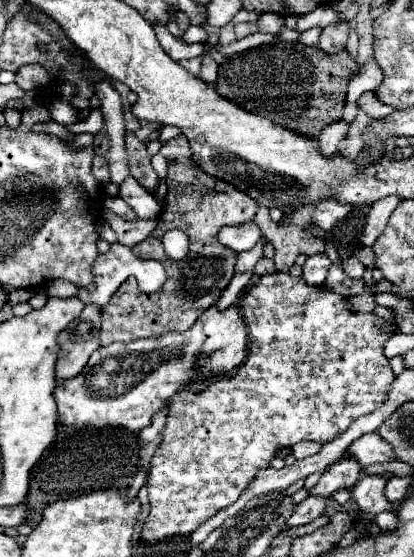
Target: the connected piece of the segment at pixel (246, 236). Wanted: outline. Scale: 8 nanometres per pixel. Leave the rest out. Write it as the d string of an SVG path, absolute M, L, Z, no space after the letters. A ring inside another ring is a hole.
M248 221L240 227L224 227L220 229L220 235L218 235L220 243L224 243L226 247L238 253L252 249L260 237L262 237L262 231L256 225L256 221Z

